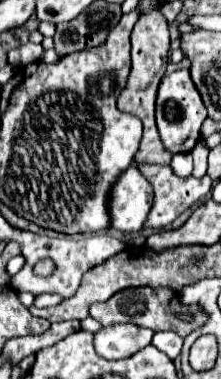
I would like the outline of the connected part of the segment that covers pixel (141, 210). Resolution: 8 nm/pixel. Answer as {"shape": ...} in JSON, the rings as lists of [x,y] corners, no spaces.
{"shape":[[[130,166],[112,186],[112,228],[118,228],[122,232],[140,232],[144,228],[150,208],[152,186],[148,186],[148,180],[140,174],[136,166]]]}

